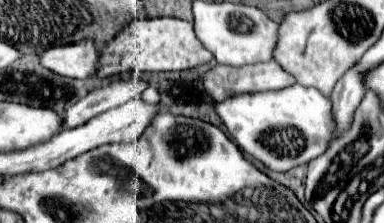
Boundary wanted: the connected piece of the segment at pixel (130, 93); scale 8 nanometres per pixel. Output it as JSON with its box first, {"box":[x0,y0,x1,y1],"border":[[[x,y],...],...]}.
{"box":[64,77,148,129],"border":[[[132,77],[130,81],[114,81],[98,91],[88,93],[84,99],[80,99],[76,105],[72,105],[64,111],[64,129],[80,127],[80,125],[88,123],[92,117],[96,117],[108,109],[114,109],[132,97],[140,97],[146,87],[148,87],[148,83],[144,83],[138,77]]]}

